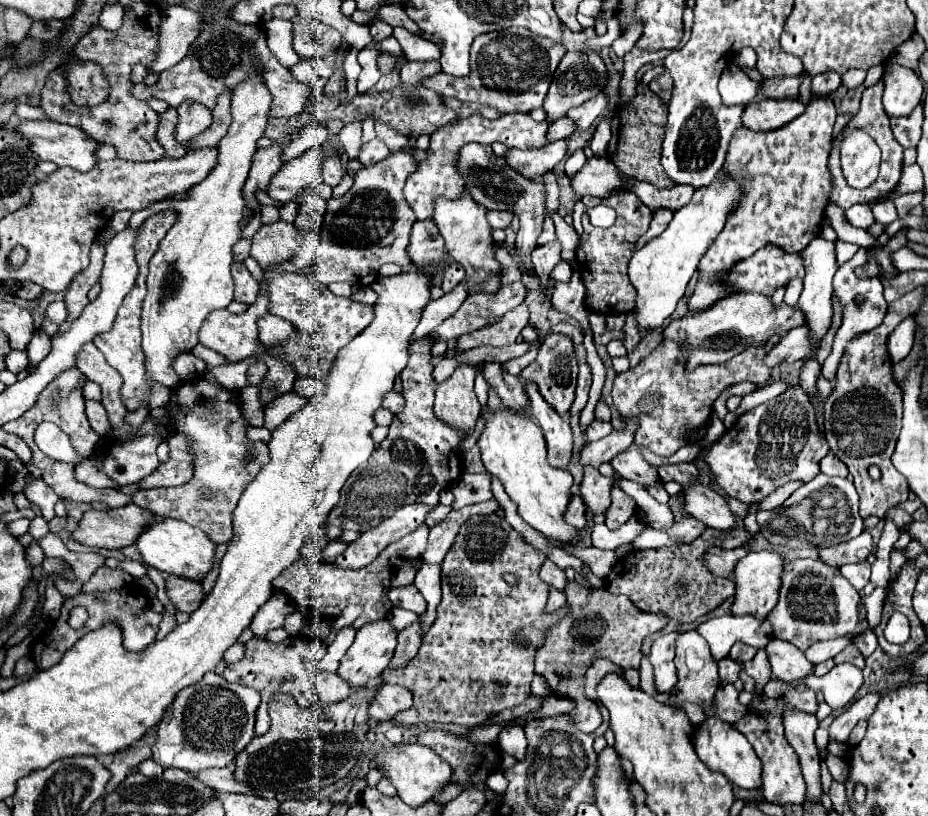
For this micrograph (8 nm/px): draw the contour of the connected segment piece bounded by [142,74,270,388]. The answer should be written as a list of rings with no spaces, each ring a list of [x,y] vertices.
[[[252,74],[248,82],[242,82],[232,94],[232,124],[226,136],[218,142],[218,162],[210,170],[210,174],[196,186],[186,192],[186,198],[172,200],[172,210],[176,210],[176,224],[168,230],[164,240],[160,242],[158,252],[150,260],[148,272],[148,294],[142,306],[142,348],[146,354],[148,376],[168,388],[180,384],[180,378],[172,370],[172,360],[186,350],[192,350],[198,344],[198,328],[206,320],[206,316],[216,308],[226,308],[234,300],[234,280],[230,274],[232,264],[232,246],[242,238],[242,218],[246,216],[246,202],[242,194],[242,186],[248,178],[248,170],[252,164],[252,156],[256,152],[256,140],[262,138],[270,108],[270,94],[260,78]]]

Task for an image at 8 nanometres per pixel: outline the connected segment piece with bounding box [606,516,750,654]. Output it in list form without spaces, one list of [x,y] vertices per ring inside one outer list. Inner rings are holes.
[[[736,516],[736,530],[728,530],[724,534],[722,530],[706,528],[692,544],[684,546],[670,546],[670,548],[650,548],[650,550],[634,550],[628,556],[620,558],[612,572],[606,578],[606,590],[612,594],[624,594],[628,596],[634,606],[638,606],[644,612],[662,612],[668,614],[668,626],[656,634],[650,634],[644,644],[642,652],[648,654],[652,642],[664,634],[676,628],[680,622],[692,622],[700,616],[712,612],[716,606],[720,606],[726,598],[734,596],[734,582],[728,578],[714,576],[704,566],[704,552],[708,546],[720,546],[720,548],[736,548],[750,540],[750,534],[744,530],[742,518]],[[650,568],[650,572],[646,570]]]

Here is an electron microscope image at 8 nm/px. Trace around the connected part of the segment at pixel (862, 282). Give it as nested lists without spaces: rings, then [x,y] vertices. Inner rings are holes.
[[[859,248],[858,254],[855,254],[852,260],[844,262],[844,266],[840,266],[836,276],[834,276],[834,296],[838,298],[838,302],[842,306],[842,326],[836,332],[830,356],[822,364],[822,376],[828,378],[830,382],[836,380],[836,370],[840,366],[840,358],[844,356],[844,350],[846,350],[848,342],[852,342],[852,338],[880,326],[880,322],[884,320],[886,308],[888,308],[888,304],[886,304],[886,300],[882,296],[882,280],[880,278],[856,278],[855,268],[866,262],[867,249]]]

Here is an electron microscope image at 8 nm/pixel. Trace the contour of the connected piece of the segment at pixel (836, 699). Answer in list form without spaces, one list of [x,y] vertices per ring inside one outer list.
[[[836,664],[828,674],[824,674],[822,678],[818,676],[808,676],[806,684],[818,694],[824,694],[824,700],[834,708],[842,708],[846,706],[854,692],[862,686],[862,670],[854,664]]]

